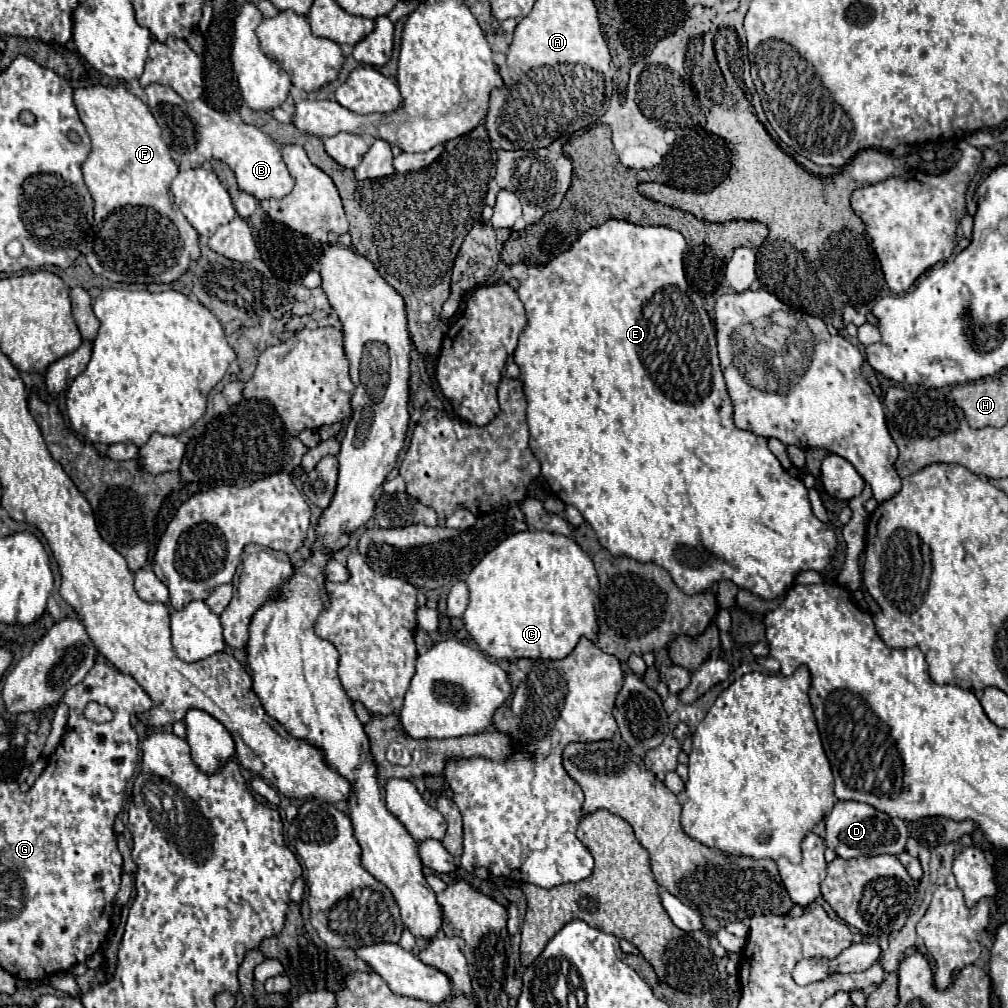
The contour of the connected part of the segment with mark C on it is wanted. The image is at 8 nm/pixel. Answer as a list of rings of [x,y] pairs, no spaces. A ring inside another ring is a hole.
[[[545,530],[517,532],[485,554],[485,558],[467,576],[467,588],[469,604],[463,612],[463,624],[477,642],[479,650],[495,660],[559,660],[571,654],[581,636],[589,638],[591,642],[597,640],[599,624],[593,606],[597,594],[593,588],[599,588],[599,578],[593,560],[579,548],[573,538]]]

